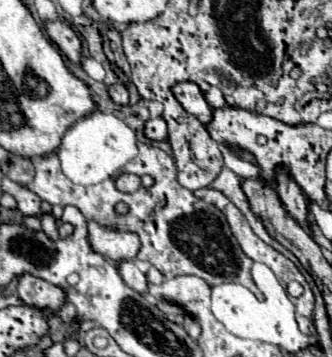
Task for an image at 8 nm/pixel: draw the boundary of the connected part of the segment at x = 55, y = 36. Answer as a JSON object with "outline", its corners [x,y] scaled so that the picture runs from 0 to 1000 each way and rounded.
{"outline":[[[133,59],[139,92],[151,98],[151,109],[199,148],[199,160],[217,176],[241,176],[241,109],[223,92],[223,81],[199,64],[199,59]]]}

